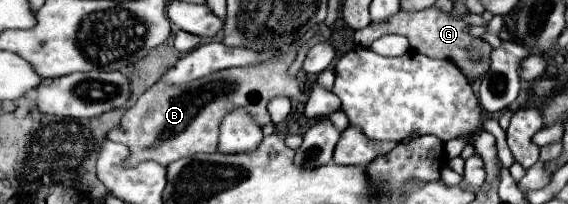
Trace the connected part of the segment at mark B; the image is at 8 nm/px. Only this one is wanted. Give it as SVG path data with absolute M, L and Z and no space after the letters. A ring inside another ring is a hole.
M307 33L303 39L295 41L281 59L265 65L223 69L185 85L157 81L137 99L131 109L125 111L119 127L109 133L109 139L129 147L129 165L137 165L141 161L157 161L161 165L169 165L181 157L195 153L215 153L219 143L219 125L227 113L235 111L235 107L245 107L255 123L259 127L265 127L271 123L267 103L273 97L295 97L299 93L297 79L287 75L287 67L295 59L299 45L309 35L313 33Z

